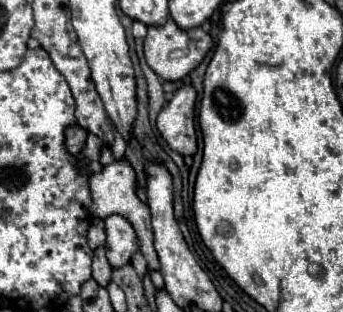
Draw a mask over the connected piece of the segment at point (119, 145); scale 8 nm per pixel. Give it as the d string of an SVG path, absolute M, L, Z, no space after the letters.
M109 121L109 124L110 124L111 128L113 129L113 131L115 132L115 133L114 133L115 138L114 138L113 144L111 145L111 151L113 151L113 156L114 156L115 160L121 160L122 157L124 156L124 153L125 153L127 144L126 144L126 142L123 140L122 136L121 136L118 132L116 132L116 131L114 130L113 125L111 124L110 121Z

